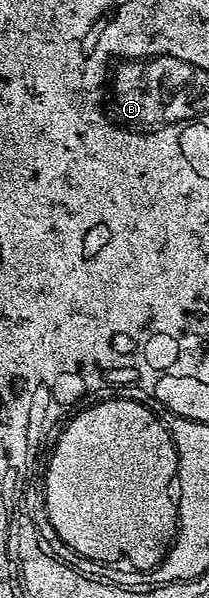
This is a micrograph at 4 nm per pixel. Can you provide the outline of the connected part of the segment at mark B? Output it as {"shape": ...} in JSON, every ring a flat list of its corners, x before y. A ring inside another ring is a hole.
{"shape":[[109,54,109,58,105,58,105,75,101,77,101,115,105,118,105,122,109,122,112,130,118,130,120,134,137,134,137,138,150,138,161,134,165,130,185,130,185,58,181,58,181,54]]}

